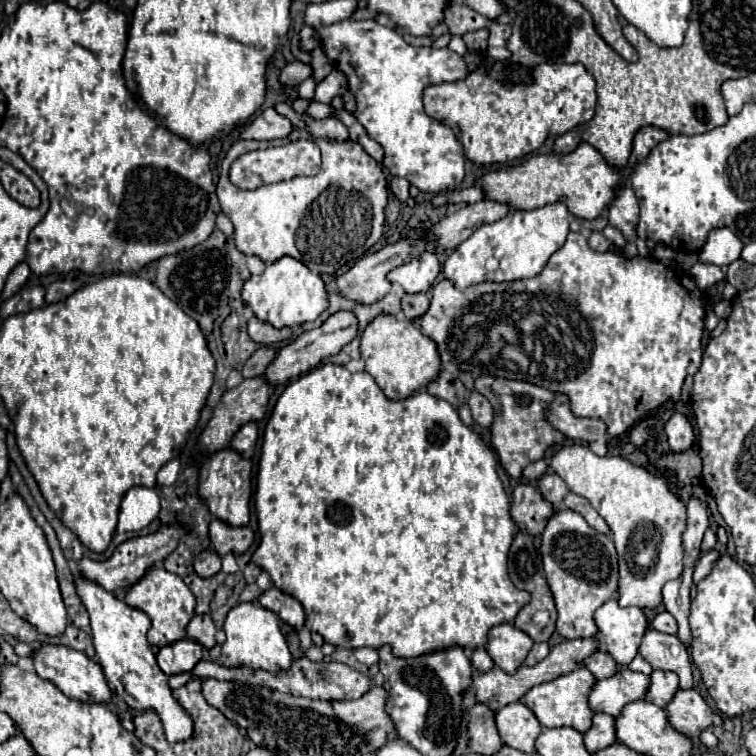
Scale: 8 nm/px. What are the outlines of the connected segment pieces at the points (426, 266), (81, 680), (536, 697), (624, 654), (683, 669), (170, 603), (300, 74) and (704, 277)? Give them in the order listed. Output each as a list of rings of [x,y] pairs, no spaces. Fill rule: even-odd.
[[[422,253],[410,263],[396,267],[388,279],[398,283],[406,293],[426,293],[440,273],[440,261],[436,253]]]
[[[42,645],[34,655],[34,665],[36,665],[36,673],[42,679],[54,683],[70,699],[76,699],[82,703],[110,703],[112,699],[112,691],[106,683],[100,663],[90,661],[80,651],[68,649],[64,645]]]
[[[582,667],[568,675],[558,677],[554,681],[532,687],[524,695],[522,703],[526,703],[534,711],[534,715],[538,717],[538,721],[544,727],[574,727],[580,733],[586,733],[592,725],[592,715],[594,715],[594,711],[588,705],[588,695],[590,695],[594,683],[596,683],[596,677],[586,667]]]
[[[618,595],[596,611],[596,625],[600,629],[600,651],[610,653],[620,667],[636,657],[640,639],[648,631],[644,609],[620,607]]]
[[[650,629],[642,639],[640,653],[652,665],[652,669],[678,673],[680,689],[692,689],[692,663],[688,647],[676,635]]]
[[[152,567],[144,575],[144,579],[140,579],[138,583],[134,583],[130,587],[124,601],[130,607],[140,609],[150,617],[152,629],[148,631],[148,641],[156,647],[166,647],[174,641],[184,639],[186,637],[186,625],[194,617],[194,607],[196,607],[196,599],[192,595],[192,591],[186,587],[186,583],[178,575],[174,575],[166,569],[156,569],[156,567]]]
[[[292,61],[288,63],[282,73],[280,73],[280,81],[284,83],[284,87],[288,87],[288,99],[298,97],[296,87],[312,75],[312,65],[310,63],[302,63],[302,61]]]
[[[700,261],[690,269],[690,275],[692,275],[692,279],[696,281],[696,285],[698,285],[700,289],[704,289],[704,291],[706,291],[708,287],[720,283],[720,281],[726,281],[726,275],[720,271],[720,267],[708,265],[708,263],[700,263]]]

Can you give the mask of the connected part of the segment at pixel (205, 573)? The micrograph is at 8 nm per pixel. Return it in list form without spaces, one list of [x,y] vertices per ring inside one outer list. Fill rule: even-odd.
[[[204,549],[198,555],[194,555],[194,569],[200,577],[212,577],[220,571],[222,559],[214,549]]]

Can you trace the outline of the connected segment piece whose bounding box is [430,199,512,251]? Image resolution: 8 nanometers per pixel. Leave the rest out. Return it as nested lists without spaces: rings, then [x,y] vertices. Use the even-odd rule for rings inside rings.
[[[478,201],[472,205],[464,205],[462,209],[448,213],[442,221],[432,225],[430,233],[436,235],[438,239],[438,249],[436,251],[446,251],[446,249],[456,249],[464,239],[468,239],[478,227],[486,223],[500,221],[510,213],[508,203],[498,203],[498,201]]]

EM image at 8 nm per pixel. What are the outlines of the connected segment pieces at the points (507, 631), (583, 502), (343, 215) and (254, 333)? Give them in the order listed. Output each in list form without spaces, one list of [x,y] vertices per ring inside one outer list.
[[[502,623],[490,629],[486,651],[502,671],[512,675],[524,663],[532,645],[534,641],[524,631],[512,623]]]
[[[568,493],[568,497],[564,497],[564,507],[580,513],[580,515],[582,515],[594,529],[598,529],[600,533],[610,535],[610,527],[608,527],[606,521],[598,515],[598,511],[590,505],[588,499],[584,499],[584,497],[576,495],[576,493]]]
[[[240,139],[230,147],[226,159],[222,161],[220,181],[218,181],[218,199],[220,199],[222,211],[234,223],[236,249],[240,249],[244,255],[256,255],[264,263],[274,263],[280,257],[290,255],[290,257],[302,261],[304,265],[308,265],[308,269],[312,269],[314,273],[334,275],[338,271],[338,265],[342,267],[346,263],[360,259],[384,233],[384,207],[388,201],[384,173],[378,167],[378,163],[358,143],[354,143],[354,141],[338,143],[338,141],[330,141],[330,139],[316,139],[316,145],[320,145],[320,149],[322,149],[322,167],[320,167],[320,173],[314,177],[300,177],[302,179],[302,199],[300,199],[300,187],[298,187],[296,179],[292,179],[288,183],[278,183],[278,185],[264,185],[254,191],[244,191],[230,183],[228,169],[240,155],[244,155],[248,151],[256,151],[256,149],[268,149],[272,145],[284,145],[284,143],[286,141],[276,143],[276,141]]]
[[[252,317],[248,321],[248,333],[252,337],[252,341],[256,343],[262,343],[262,345],[272,345],[272,343],[280,343],[284,339],[288,339],[292,335],[292,331],[288,327],[282,327],[282,329],[276,329],[272,327],[270,323],[258,319],[258,317]]]

